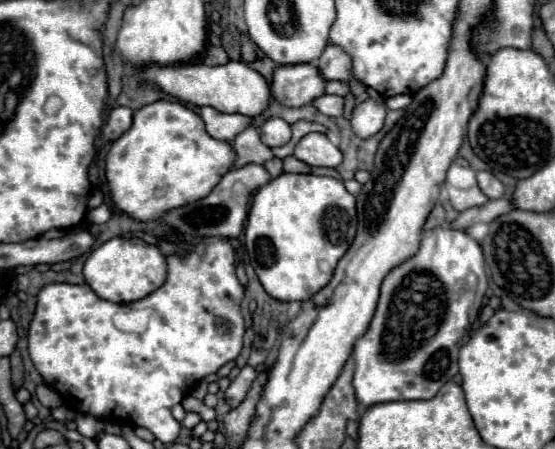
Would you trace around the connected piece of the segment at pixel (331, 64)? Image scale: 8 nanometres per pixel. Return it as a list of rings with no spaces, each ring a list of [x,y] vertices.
[[[329,43],[323,51],[323,55],[317,61],[317,67],[321,69],[323,77],[327,81],[343,81],[343,83],[351,83],[353,75],[351,75],[351,57],[339,47]]]

